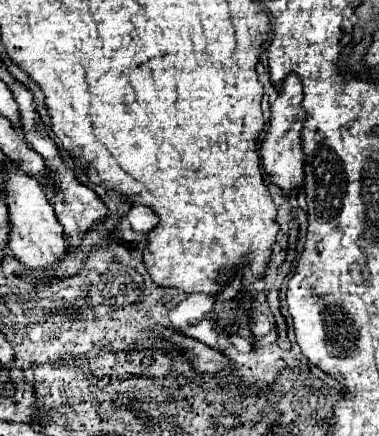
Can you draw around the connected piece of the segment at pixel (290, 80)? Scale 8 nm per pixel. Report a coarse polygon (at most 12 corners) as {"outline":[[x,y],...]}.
{"outline":[[289,73],[271,103],[261,157],[285,193],[303,187],[303,87]]}

